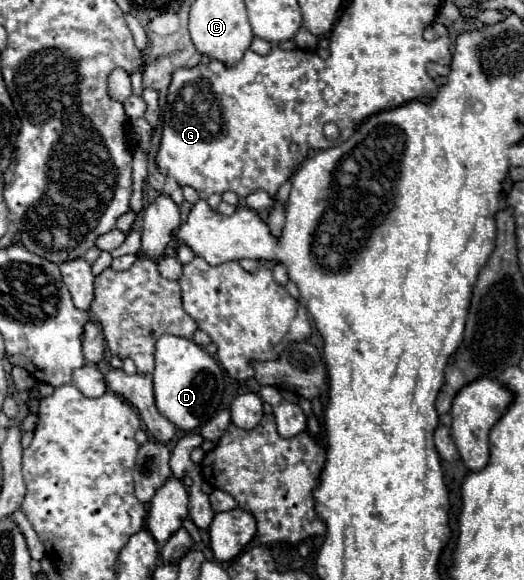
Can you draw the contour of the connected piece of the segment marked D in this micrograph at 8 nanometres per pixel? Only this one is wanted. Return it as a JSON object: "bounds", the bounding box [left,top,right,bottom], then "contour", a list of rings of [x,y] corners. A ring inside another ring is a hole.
{"bounds":[153,335,225,431],"contour":[[[163,335],[157,341],[153,385],[159,413],[183,431],[193,431],[205,425],[217,413],[225,389],[223,369],[217,359],[195,341],[177,335]]]}

